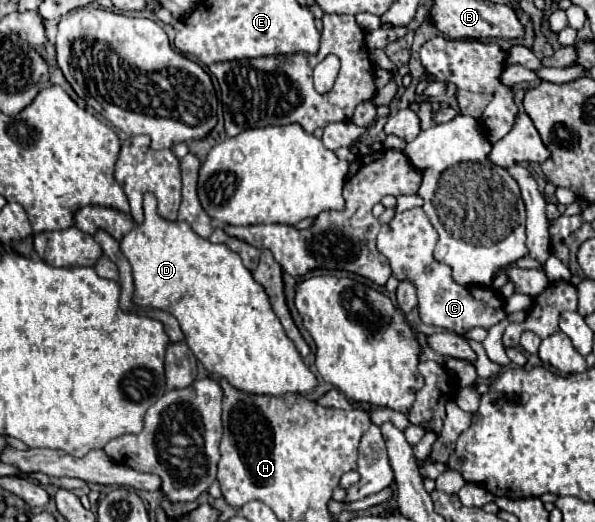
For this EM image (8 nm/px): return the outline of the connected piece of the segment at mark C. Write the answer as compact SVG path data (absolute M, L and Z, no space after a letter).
M421 207L397 213L391 223L383 225L377 235L379 251L389 259L393 275L401 279L409 279L413 287L417 287L419 299L419 317L423 323L453 331L457 335L465 335L473 327L491 329L493 325L501 323L507 313L503 309L505 301L493 287L477 287L477 285L459 285L451 277L451 267L437 263L433 259L433 249L437 243L437 231L429 223L427 215Z

